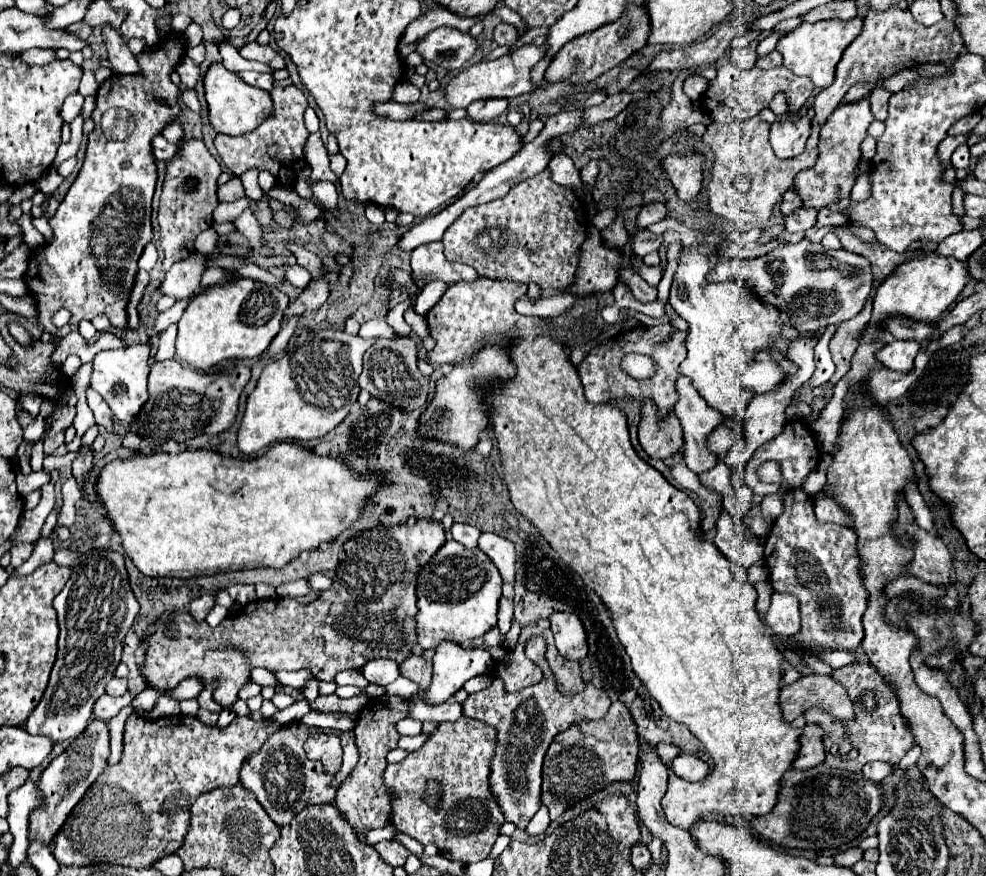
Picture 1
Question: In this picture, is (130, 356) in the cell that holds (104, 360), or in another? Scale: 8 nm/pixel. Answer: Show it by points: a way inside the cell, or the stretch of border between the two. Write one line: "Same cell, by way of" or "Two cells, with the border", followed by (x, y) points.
Same cell, by way of (117, 360)

